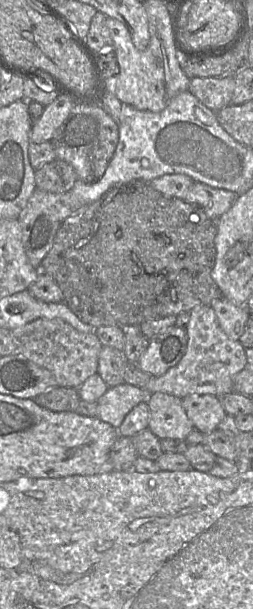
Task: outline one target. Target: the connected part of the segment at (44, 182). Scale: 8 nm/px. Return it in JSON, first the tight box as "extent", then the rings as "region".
{"extent":[35,159,77,194],"region":[[[59,159],[44,164],[35,171],[36,188],[45,192],[57,194],[68,192],[77,180],[74,168]]]}

